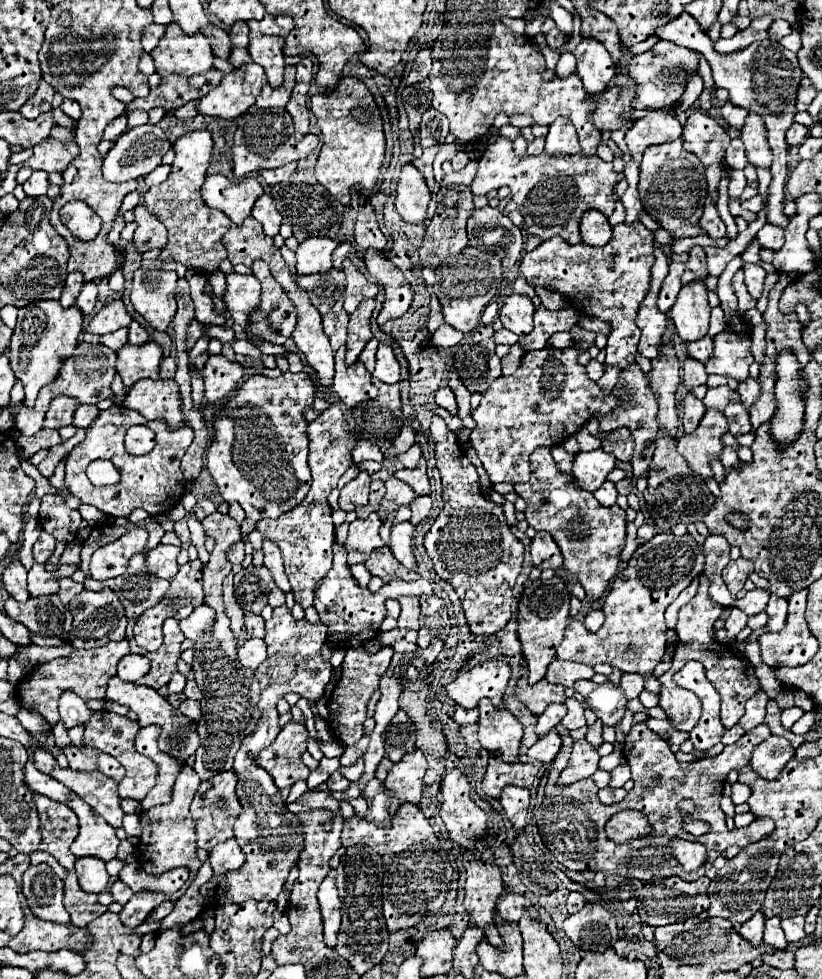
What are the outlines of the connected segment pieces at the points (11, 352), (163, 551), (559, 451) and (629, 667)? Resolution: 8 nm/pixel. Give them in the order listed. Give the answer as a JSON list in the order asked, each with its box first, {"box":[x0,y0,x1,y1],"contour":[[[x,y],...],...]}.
[{"box":[8,299,82,407],"contour":[[[48,299],[48,301],[38,301],[30,303],[30,307],[22,307],[18,311],[18,323],[14,327],[12,341],[8,345],[8,359],[14,375],[22,381],[24,391],[26,391],[26,405],[32,407],[36,401],[38,391],[54,381],[58,375],[62,359],[70,357],[74,353],[74,347],[78,343],[78,335],[82,333],[82,313],[76,307],[64,309],[60,301]]]},{"box":[146,545,180,581],"contour":[[[158,545],[146,553],[146,567],[150,573],[156,573],[158,579],[170,581],[178,573],[176,557],[180,553],[180,547],[174,545]]]},{"box":[552,445,574,473],"contour":[[[556,445],[556,447],[552,447],[552,457],[554,457],[554,461],[556,461],[556,465],[558,465],[560,469],[564,469],[566,473],[570,473],[570,469],[572,469],[572,459],[574,459],[572,453],[568,453],[562,445]]]},{"box":[556,533,704,693],"contour":[[[660,533],[652,541],[638,545],[628,567],[614,577],[614,583],[604,597],[604,625],[592,633],[580,619],[572,619],[556,657],[586,663],[590,667],[596,663],[608,663],[622,673],[640,673],[644,677],[644,689],[660,693],[660,681],[654,677],[654,667],[662,661],[666,647],[664,611],[680,591],[702,573],[702,569],[704,553],[692,535],[676,537],[672,533]]]}]

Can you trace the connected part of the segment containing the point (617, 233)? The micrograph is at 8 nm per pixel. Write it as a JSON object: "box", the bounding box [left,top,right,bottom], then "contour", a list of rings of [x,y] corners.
{"box":[520,225,654,369],"contour":[[[616,225],[612,239],[604,247],[584,243],[568,245],[564,239],[552,237],[542,241],[534,251],[528,251],[520,261],[520,273],[532,287],[546,287],[562,293],[566,303],[584,317],[598,317],[610,325],[606,345],[606,367],[626,369],[634,365],[636,345],[640,339],[636,315],[642,299],[650,289],[650,267],[654,265],[654,235],[642,225]]]}

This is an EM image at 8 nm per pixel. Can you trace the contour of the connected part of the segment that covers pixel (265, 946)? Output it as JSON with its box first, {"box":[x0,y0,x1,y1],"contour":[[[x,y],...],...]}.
{"box":[261,927,280,957],"contour":[[[271,927],[269,930],[266,931],[266,933],[263,936],[262,952],[261,952],[262,957],[270,954],[272,944],[279,935],[280,935],[279,931],[274,927]]]}

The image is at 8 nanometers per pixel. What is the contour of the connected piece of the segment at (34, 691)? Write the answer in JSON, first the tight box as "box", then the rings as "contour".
{"box":[18,639,130,725],"contour":[[[126,639],[108,643],[106,647],[74,649],[74,653],[70,657],[58,657],[58,659],[52,659],[52,661],[44,663],[44,665],[38,665],[36,669],[32,669],[22,679],[22,683],[18,685],[18,699],[22,701],[22,705],[30,705],[30,707],[38,709],[46,717],[46,721],[50,725],[56,725],[60,693],[66,691],[66,689],[72,689],[82,699],[104,699],[108,679],[112,675],[116,675],[118,661],[128,653],[130,653],[130,647],[128,647]]]}

